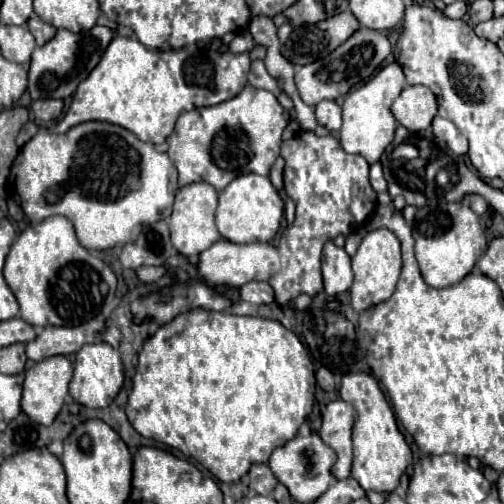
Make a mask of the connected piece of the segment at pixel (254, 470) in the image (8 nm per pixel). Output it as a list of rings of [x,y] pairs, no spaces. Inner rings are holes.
[[[253,465],[249,469],[249,489],[259,495],[271,495],[273,487],[277,485],[277,477],[267,465]]]

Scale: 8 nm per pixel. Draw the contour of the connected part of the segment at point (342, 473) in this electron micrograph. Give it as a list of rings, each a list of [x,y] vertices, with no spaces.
[[[343,399],[331,401],[323,413],[323,425],[319,429],[319,435],[337,453],[337,463],[331,469],[333,477],[337,479],[347,479],[351,475],[353,421],[355,421],[355,409]]]

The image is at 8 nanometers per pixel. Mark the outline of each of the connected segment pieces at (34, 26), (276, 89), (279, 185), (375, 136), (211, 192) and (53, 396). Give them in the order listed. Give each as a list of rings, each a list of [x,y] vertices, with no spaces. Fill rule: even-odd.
[[[31,15],[31,19],[27,21],[27,29],[33,33],[33,37],[37,39],[37,45],[45,45],[49,39],[53,39],[53,35],[57,33],[57,29],[41,19],[37,19],[37,15]]]
[[[253,61],[253,63],[251,63],[251,71],[249,71],[247,77],[249,77],[249,83],[251,83],[253,87],[271,91],[271,93],[277,97],[277,101],[279,101],[285,109],[289,109],[289,111],[293,109],[293,101],[289,99],[289,95],[285,95],[285,91],[277,85],[277,81],[267,73],[263,61]]]
[[[278,157],[273,164],[270,171],[270,180],[274,187],[281,193],[284,192],[283,186],[283,170],[284,170],[284,159],[282,157]]]
[[[399,63],[385,65],[371,81],[367,81],[363,87],[353,89],[345,101],[343,101],[343,127],[339,131],[341,147],[347,153],[355,153],[367,159],[369,165],[377,163],[387,145],[391,145],[397,121],[391,113],[391,105],[397,99],[397,95],[405,87],[405,73]]]
[[[191,183],[177,191],[173,213],[167,223],[171,229],[173,247],[187,259],[195,259],[201,251],[211,247],[221,235],[215,227],[215,209],[217,209],[217,191],[209,183]]]
[[[57,355],[57,357],[49,357],[43,359],[39,363],[33,363],[27,371],[25,371],[25,383],[23,383],[23,399],[21,399],[21,409],[29,415],[29,419],[33,419],[39,425],[51,425],[57,417],[57,413],[61,411],[65,397],[69,393],[69,383],[73,379],[73,365],[67,357]]]

